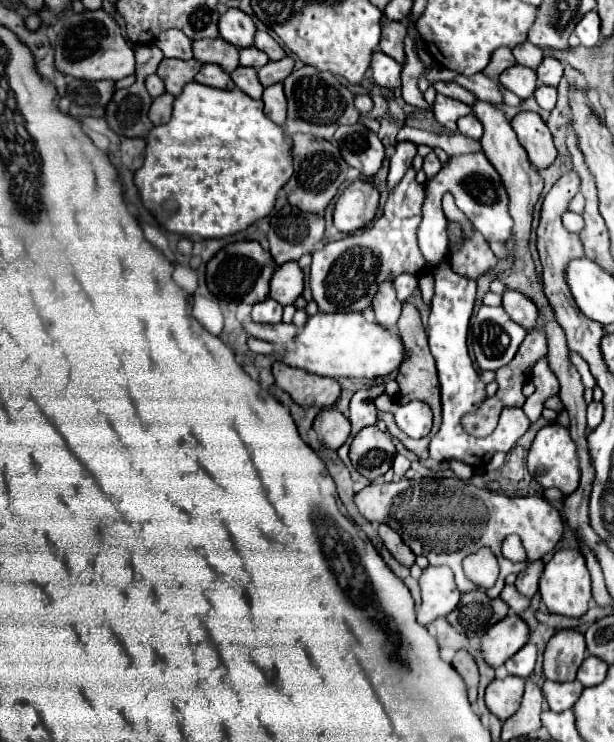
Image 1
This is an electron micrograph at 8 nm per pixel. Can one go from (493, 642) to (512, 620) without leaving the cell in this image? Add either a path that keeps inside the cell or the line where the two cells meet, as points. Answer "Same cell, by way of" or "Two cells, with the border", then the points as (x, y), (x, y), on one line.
Same cell, by way of (504, 633)

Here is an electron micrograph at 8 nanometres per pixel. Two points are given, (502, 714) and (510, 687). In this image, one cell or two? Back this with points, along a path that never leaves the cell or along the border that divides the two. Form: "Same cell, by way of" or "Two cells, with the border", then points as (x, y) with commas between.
Same cell, by way of (501, 706)

